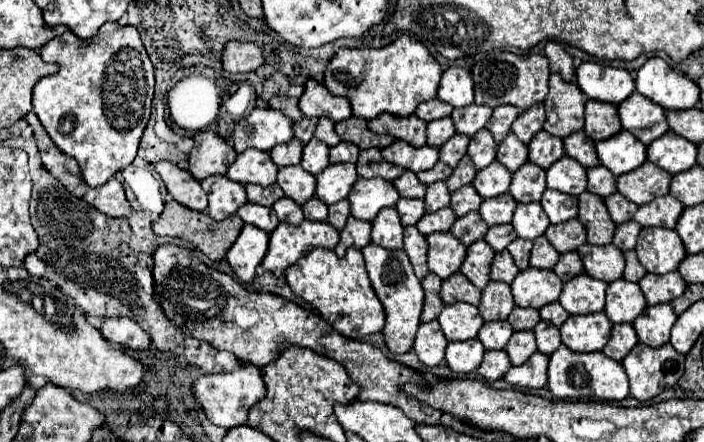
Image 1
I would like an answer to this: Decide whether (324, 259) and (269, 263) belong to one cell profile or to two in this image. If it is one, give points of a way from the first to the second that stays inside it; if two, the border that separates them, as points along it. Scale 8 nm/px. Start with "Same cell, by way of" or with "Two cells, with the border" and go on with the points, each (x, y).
Two cells, with the border (283, 274), (290, 266), (293, 266), (293, 263), (296, 263), (301, 257), (304, 257), (317, 247), (335, 250)

